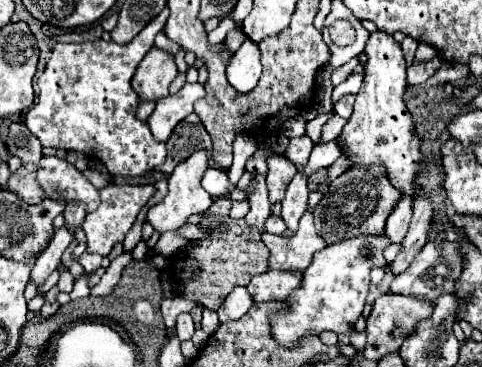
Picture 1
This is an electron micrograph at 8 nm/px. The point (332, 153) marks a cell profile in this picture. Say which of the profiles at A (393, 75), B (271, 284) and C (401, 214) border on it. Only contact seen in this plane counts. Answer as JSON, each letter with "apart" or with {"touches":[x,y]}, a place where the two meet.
{"A":{"touches":[339,146]},"B":"apart","C":"apart"}

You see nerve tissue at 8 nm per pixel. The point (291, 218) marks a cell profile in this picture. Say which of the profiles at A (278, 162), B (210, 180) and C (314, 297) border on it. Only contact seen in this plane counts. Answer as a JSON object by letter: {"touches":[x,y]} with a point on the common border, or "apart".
{"A":{"touches":[287,187]},"B":"apart","C":"apart"}

